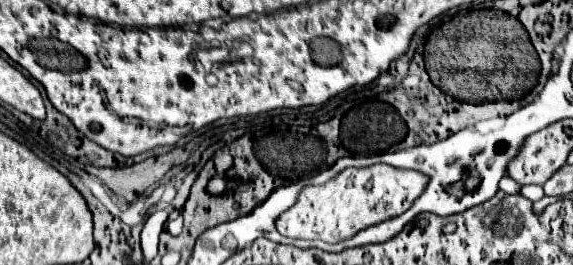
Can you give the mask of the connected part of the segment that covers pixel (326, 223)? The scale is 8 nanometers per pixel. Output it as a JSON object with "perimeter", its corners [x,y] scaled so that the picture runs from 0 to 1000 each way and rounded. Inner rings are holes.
{"perimeter":[[[675,619],[606,634],[564,702],[529,709],[518,770],[483,823],[483,868],[504,898],[536,898],[588,921],[592,906],[602,906],[640,853],[703,808],[742,717],[742,702],[745,664],[724,642],[696,642]]]}

